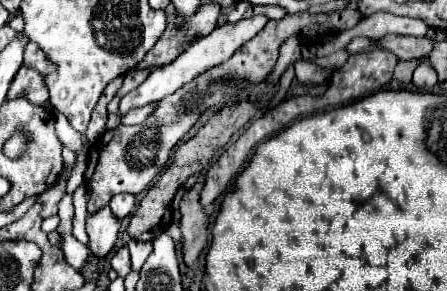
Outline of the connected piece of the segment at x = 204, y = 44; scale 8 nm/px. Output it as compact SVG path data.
M254 16L254 18L250 18L250 20L238 20L236 24L216 26L214 32L210 32L208 36L200 36L200 38L194 40L172 64L166 64L166 66L162 66L162 68L154 68L152 74L150 74L136 90L128 92L128 94L120 100L118 112L116 112L116 114L108 114L108 124L120 124L120 122L122 122L122 116L126 116L130 108L150 104L152 100L160 100L160 98L164 98L164 96L176 92L178 88L182 88L186 82L190 82L194 76L198 76L198 72L206 72L208 68L212 68L212 66L216 66L216 64L222 64L222 62L228 60L240 46L244 46L266 22L268 22L266 16Z

